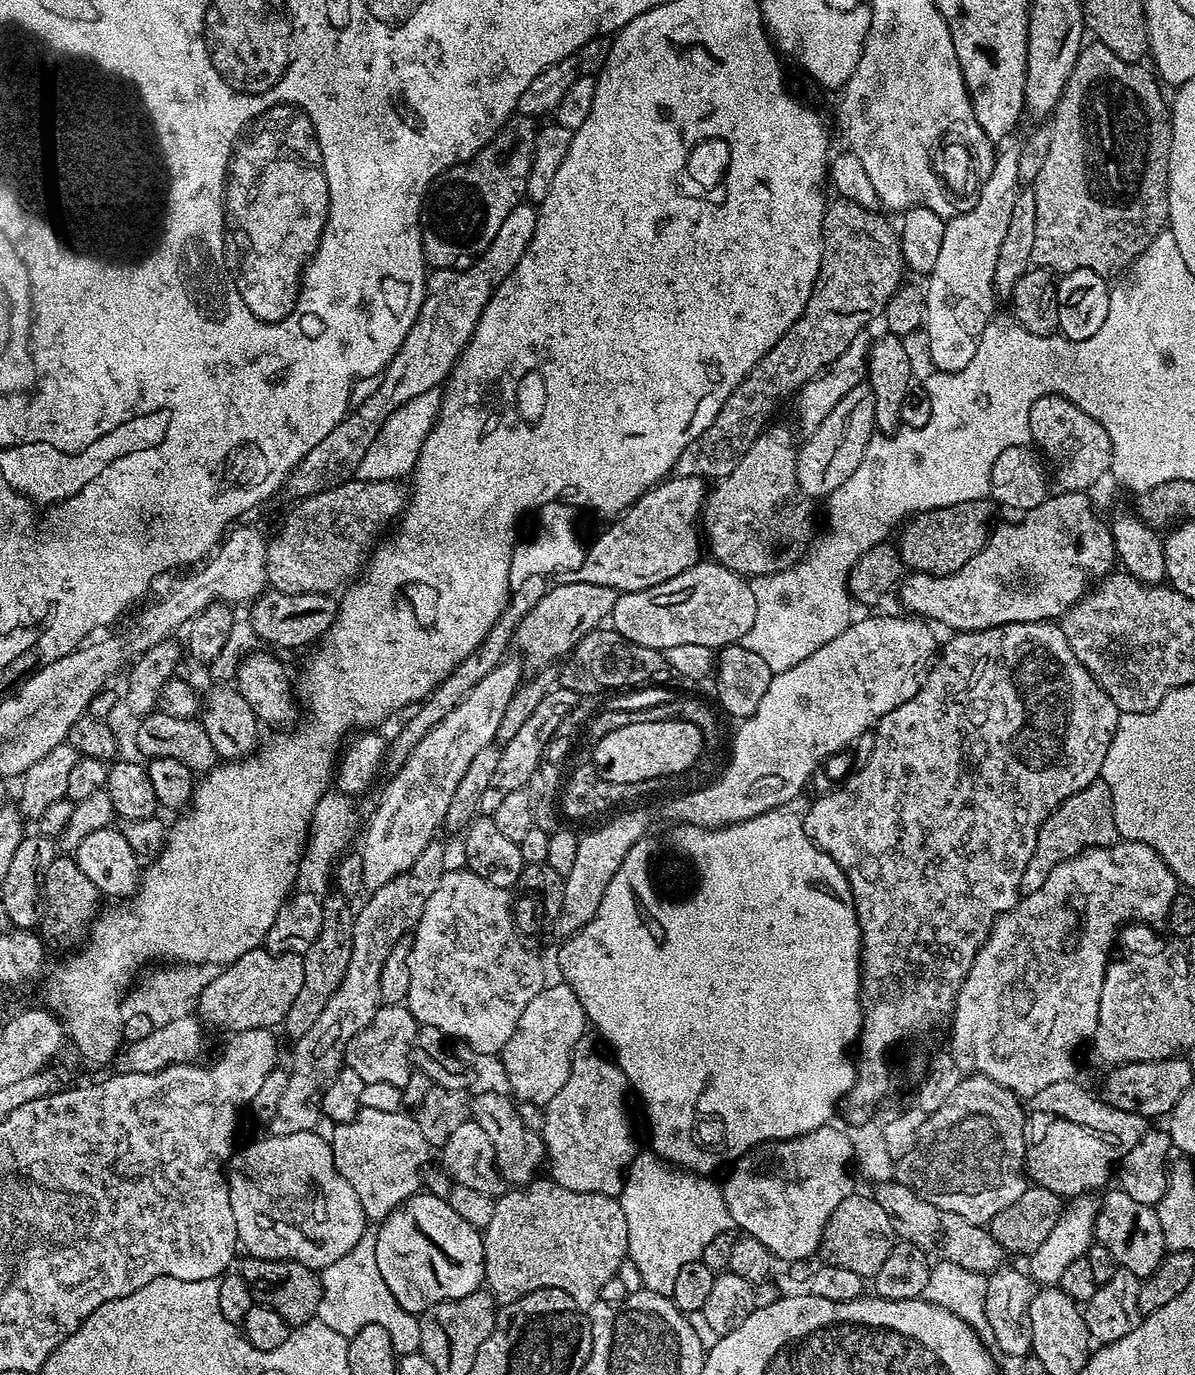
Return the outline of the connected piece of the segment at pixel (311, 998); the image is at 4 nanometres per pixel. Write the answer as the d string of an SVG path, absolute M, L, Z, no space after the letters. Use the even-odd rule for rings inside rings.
M328 894L321 899L322 930L318 930L318 938L303 952L304 969L302 970L302 990L298 990L298 998L294 998L294 1006L286 1014L282 1031L290 1038L306 1034L314 1022L318 1022L318 1014L326 1010L326 1002L334 995L334 990L342 986L342 978L346 978L346 968L350 966L350 946L354 946L354 908L350 900L339 894Z

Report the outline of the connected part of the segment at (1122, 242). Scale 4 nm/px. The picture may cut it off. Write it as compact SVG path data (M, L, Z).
M1092 42L1092 45L1090 44L1081 47L1078 58L1074 62L1074 70L1066 82L1066 90L1051 117L1050 150L1046 154L1046 162L1042 162L1042 170L1038 170L1038 178L1031 189L1038 210L1032 258L1039 267L1048 268L1053 274L1063 274L1085 268L1108 278L1111 277L1111 272L1121 271L1120 273L1123 273L1125 270L1131 269L1132 265L1136 263L1136 259L1146 250L1146 246L1150 246L1150 242L1154 242L1154 238L1159 232L1165 231L1168 222L1168 163L1170 162L1170 142L1172 141L1172 113L1166 96L1164 100L1163 90L1165 91L1165 89L1162 87L1161 81L1143 63L1131 64L1118 58L1118 54L1114 54L1114 50L1110 50L1102 43Z

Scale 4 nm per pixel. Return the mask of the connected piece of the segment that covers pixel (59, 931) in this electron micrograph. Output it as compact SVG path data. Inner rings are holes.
M58 854L46 872L43 883L45 910L38 926L41 940L49 949L75 949L81 945L89 933L92 921L96 918L100 905L98 899L102 894L94 886L94 882L78 869L75 857L68 854Z

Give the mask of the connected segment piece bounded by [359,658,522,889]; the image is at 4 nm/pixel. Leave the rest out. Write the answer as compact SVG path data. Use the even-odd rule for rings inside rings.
M511 658L501 660L499 666L490 670L490 674L486 674L486 678L482 678L482 682L478 682L478 686L474 686L474 690L470 690L470 694L466 694L466 698L462 698L462 702L458 702L458 706L454 706L450 714L446 714L442 723L434 726L434 730L430 730L430 734L426 734L426 738L418 742L418 746L412 751L410 758L406 758L403 766L397 772L391 773L392 781L385 786L384 797L381 798L376 813L368 820L368 829L364 832L364 846L359 849L364 883L369 889L390 882L390 878L410 870L418 854L422 854L422 850L426 850L426 846L433 843L435 836L432 835L435 834L436 828L438 830L441 827L441 820L449 807L450 798L453 797L454 790L457 789L458 782L461 781L462 774L465 774L471 759L478 750L496 740L498 722L502 722L502 714L505 713L510 698L514 698L516 689L522 683L521 665L517 664Z

